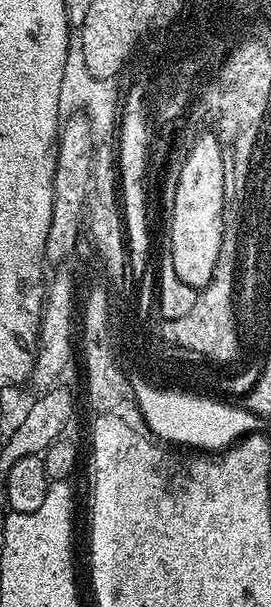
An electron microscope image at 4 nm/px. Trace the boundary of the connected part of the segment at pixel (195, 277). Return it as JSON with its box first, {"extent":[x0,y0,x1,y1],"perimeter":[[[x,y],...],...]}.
{"extent":[167,134,225,289],"perimeter":[[[216,134],[201,135],[186,153],[177,175],[167,252],[174,263],[175,273],[194,289],[207,287],[215,269],[215,259],[220,255],[225,187],[223,144]]]}

